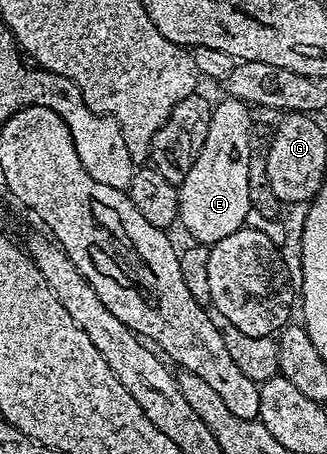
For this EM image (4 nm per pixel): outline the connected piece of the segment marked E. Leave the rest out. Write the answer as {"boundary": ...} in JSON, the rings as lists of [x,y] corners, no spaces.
{"boundary":[[[226,96],[223,101],[212,106],[211,123],[207,127],[207,139],[203,139],[203,151],[199,159],[187,171],[187,179],[177,190],[179,199],[179,225],[190,233],[198,245],[214,245],[227,235],[246,228],[249,208],[249,156],[250,137],[255,132],[255,122],[250,106],[244,101]]]}

